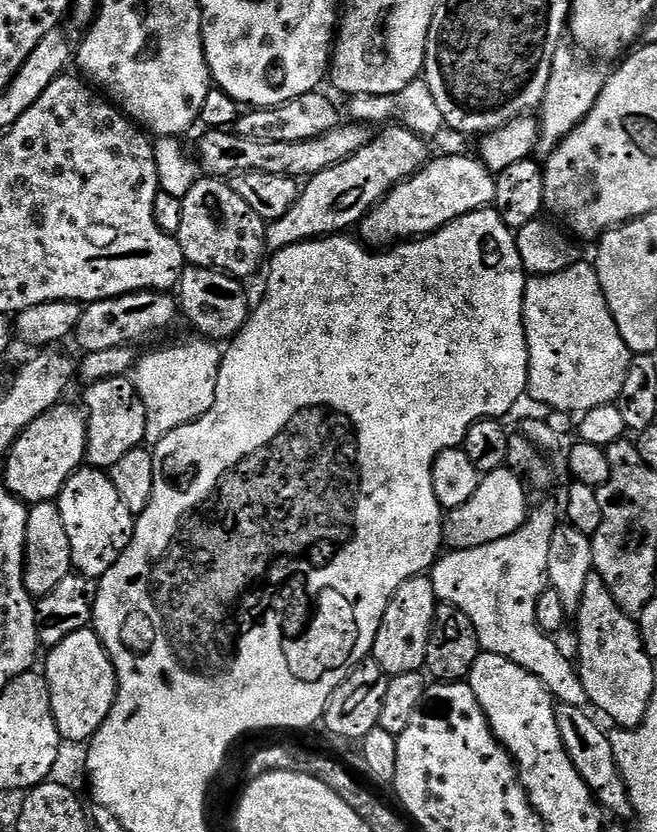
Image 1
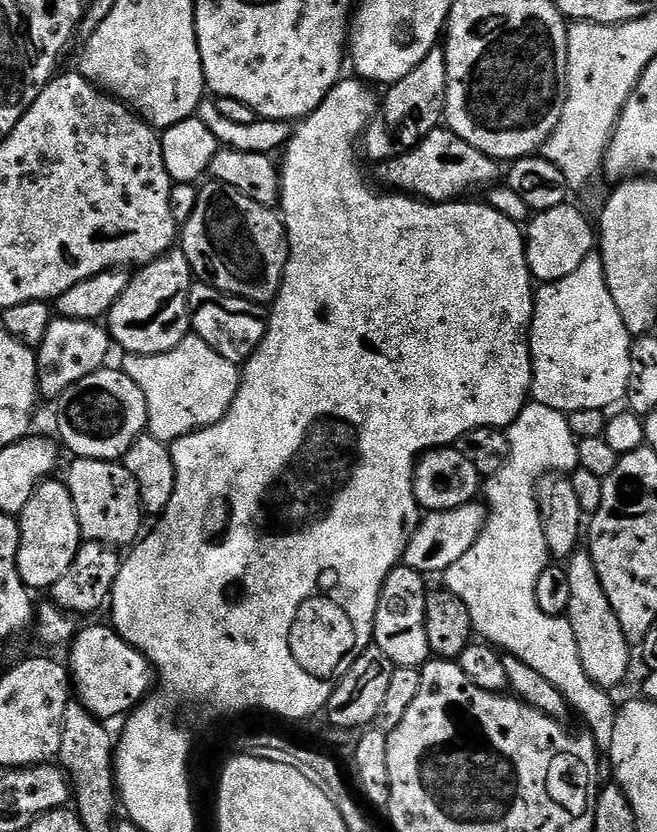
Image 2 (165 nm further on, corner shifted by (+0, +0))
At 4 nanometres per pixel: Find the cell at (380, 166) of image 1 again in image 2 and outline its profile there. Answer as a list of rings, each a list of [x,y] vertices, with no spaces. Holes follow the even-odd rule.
[[[447,126],[435,128],[425,140],[421,140],[418,146],[401,152],[400,155],[383,161],[379,165],[380,180],[385,189],[411,194],[417,198],[423,198],[433,204],[442,204],[455,201],[457,198],[464,198],[467,192],[475,188],[481,190],[495,185],[496,180],[501,179],[501,165],[482,150],[470,146],[458,134],[454,134]]]

